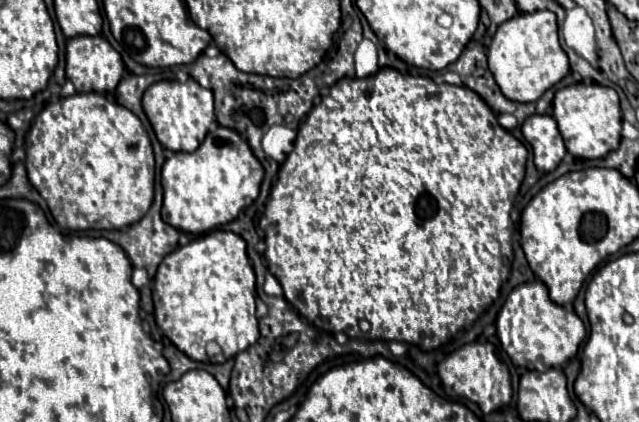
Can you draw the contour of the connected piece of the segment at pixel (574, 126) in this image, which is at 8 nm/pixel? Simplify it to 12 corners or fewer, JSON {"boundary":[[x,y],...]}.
{"boundary":[[597,83],[559,89],[553,117],[575,157],[619,145],[619,95]]}

